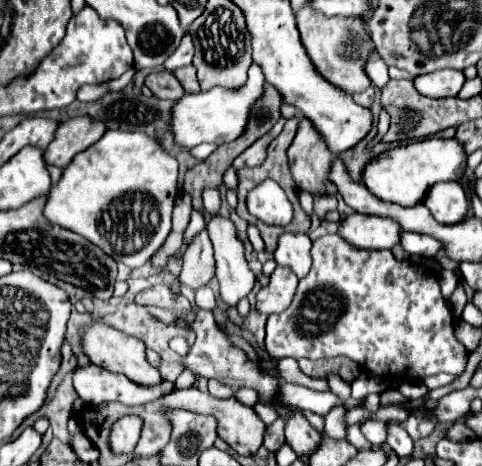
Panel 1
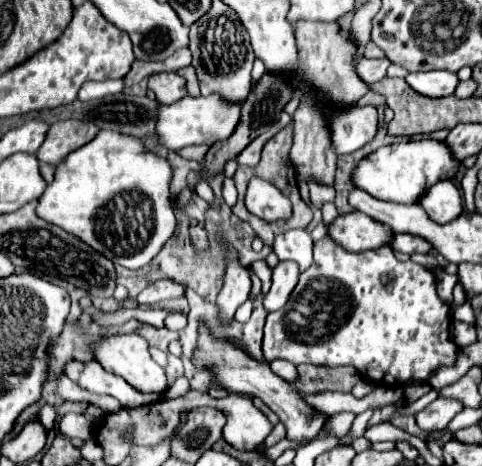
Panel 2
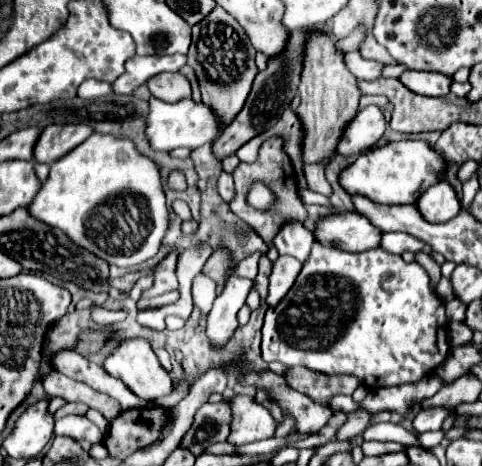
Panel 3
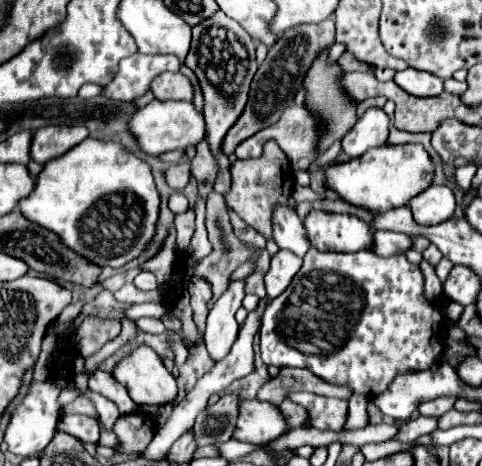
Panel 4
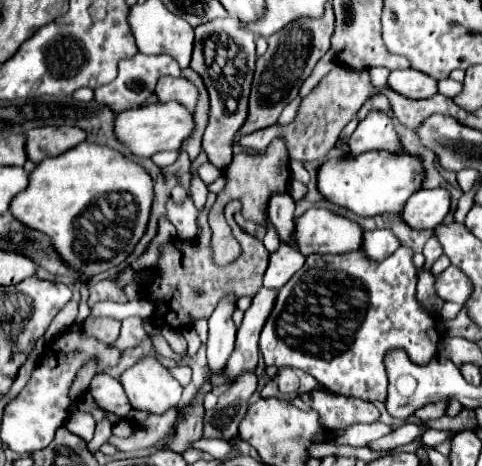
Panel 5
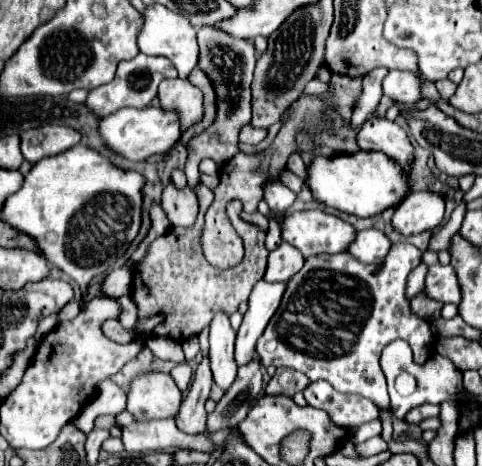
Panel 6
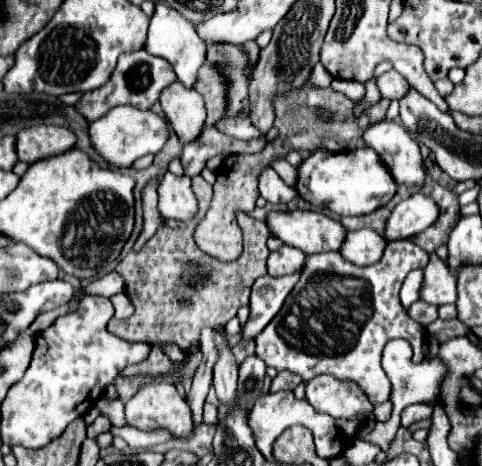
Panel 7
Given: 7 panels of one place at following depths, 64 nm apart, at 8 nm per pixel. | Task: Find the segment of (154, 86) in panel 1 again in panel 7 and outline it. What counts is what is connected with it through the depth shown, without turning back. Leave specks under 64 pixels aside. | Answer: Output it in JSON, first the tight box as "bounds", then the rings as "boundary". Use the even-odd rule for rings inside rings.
{"bounds":[160,80,206,144],"boundary":[[[178,80],[160,94],[160,104],[182,144],[192,142],[204,128],[206,108],[194,88],[184,88]]]}

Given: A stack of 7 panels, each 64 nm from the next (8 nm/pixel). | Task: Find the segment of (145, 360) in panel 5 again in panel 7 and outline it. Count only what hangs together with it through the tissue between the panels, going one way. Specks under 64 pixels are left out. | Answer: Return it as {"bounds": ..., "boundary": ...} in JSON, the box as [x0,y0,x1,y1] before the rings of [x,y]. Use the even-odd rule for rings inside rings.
{"bounds":[126,382,194,438],"boundary":[[[152,382],[138,388],[138,392],[126,402],[126,420],[130,426],[152,430],[152,428],[168,428],[178,438],[188,438],[194,432],[190,408],[184,402],[184,398],[178,394],[174,384],[168,382]]]}

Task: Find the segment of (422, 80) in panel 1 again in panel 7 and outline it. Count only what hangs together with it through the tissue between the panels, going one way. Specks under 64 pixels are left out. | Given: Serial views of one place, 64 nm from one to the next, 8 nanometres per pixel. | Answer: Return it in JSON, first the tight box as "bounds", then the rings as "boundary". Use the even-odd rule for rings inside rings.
{"bounds":[376,70,410,100],"boundary":[[[390,70],[380,78],[376,78],[376,84],[378,84],[378,90],[382,92],[382,98],[388,98],[388,100],[400,100],[410,90],[408,80],[400,76],[396,70]]]}

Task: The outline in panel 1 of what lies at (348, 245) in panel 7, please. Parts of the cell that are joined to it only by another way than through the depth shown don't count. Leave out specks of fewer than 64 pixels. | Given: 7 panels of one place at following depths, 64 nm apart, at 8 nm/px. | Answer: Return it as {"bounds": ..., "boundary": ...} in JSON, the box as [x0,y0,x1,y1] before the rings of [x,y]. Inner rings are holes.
{"bounds":[402,232,442,258],"boundary":[[[402,232],[402,246],[408,254],[422,258],[434,258],[442,248],[442,244],[436,238],[416,232]]]}

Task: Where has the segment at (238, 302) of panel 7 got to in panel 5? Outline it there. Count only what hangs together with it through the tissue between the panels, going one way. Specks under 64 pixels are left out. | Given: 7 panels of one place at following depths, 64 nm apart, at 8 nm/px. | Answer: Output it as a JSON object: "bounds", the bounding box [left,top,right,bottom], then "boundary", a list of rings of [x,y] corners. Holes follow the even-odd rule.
{"bounds":[84,200,268,342],"boundary":[[[239,200],[229,202],[224,215],[234,237],[241,245],[242,252],[232,264],[218,266],[210,258],[210,226],[202,226],[202,236],[194,240],[174,240],[172,244],[162,248],[162,258],[158,266],[158,274],[150,284],[146,284],[146,300],[150,300],[156,306],[156,322],[158,324],[170,324],[174,328],[190,326],[198,318],[208,318],[212,310],[216,308],[218,300],[228,292],[234,292],[238,298],[242,296],[254,296],[262,288],[262,276],[268,268],[268,250],[260,240],[246,234],[235,222],[234,215],[242,208]],[[86,318],[84,324],[84,334],[92,336],[100,342],[114,342],[120,334],[120,322],[116,320],[96,320],[96,318]]]}

